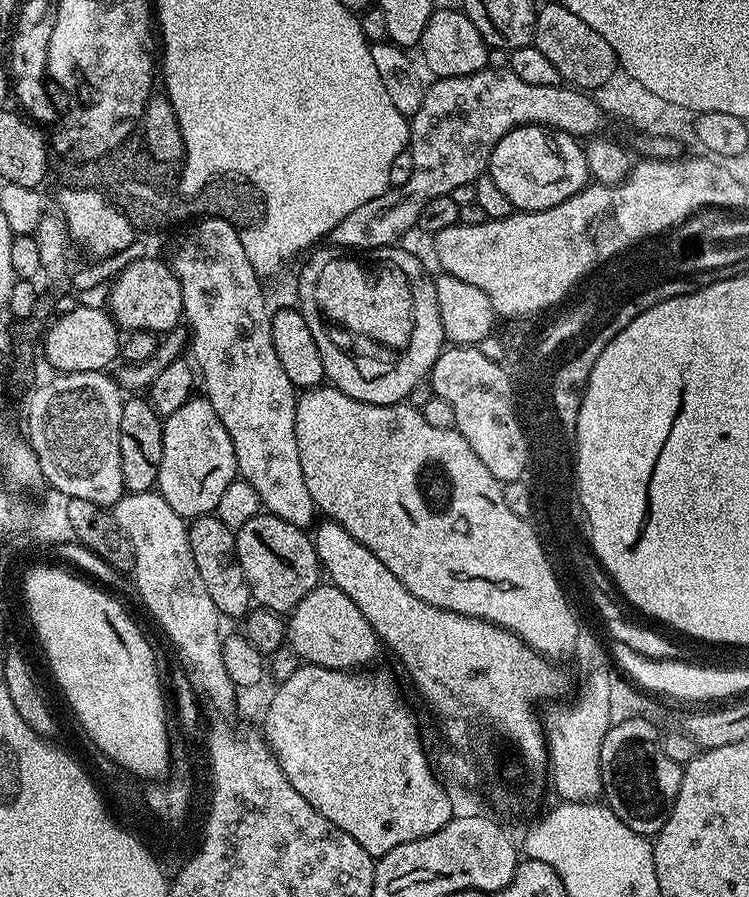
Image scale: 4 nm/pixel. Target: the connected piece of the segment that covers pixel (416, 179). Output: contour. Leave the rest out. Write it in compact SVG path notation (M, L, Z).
M495 66L483 68L481 72L474 74L436 78L431 82L433 84L429 83L424 89L424 101L410 117L407 151L411 152L414 162L414 174L410 174L410 182L397 188L389 186L378 198L365 202L358 206L358 210L342 218L340 225L332 231L330 240L333 245L344 250L371 250L399 245L400 239L411 228L415 229L419 225L422 210L426 207L426 202L430 202L430 198L451 196L457 186L475 184L479 176L485 175L494 146L498 146L500 139L510 130L543 126L557 133L565 132L568 136L591 138L601 131L600 123L606 120L595 99L583 91L571 86L530 86L510 71L499 72Z

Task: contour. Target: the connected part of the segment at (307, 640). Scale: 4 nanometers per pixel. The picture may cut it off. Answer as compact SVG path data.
M331 582L316 585L298 606L292 609L286 620L286 644L293 648L304 664L317 664L323 668L360 670L382 652L382 645L376 632L362 618L362 610L342 594Z

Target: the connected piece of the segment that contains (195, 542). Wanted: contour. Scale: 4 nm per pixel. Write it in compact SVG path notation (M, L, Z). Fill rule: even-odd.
M214 514L195 517L187 525L190 551L194 556L194 563L202 574L203 584L211 601L214 602L221 617L237 616L243 618L253 607L252 591L244 580L242 566L236 560L236 534L233 529L226 527Z

